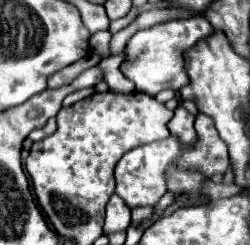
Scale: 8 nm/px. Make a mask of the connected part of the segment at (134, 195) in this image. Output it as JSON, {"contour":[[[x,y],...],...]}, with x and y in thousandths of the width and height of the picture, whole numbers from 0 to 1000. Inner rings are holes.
{"contour":[[[824,465],[784,473],[784,547],[792,547],[784,580],[752,596],[712,580],[704,555],[672,555],[656,571],[600,580],[544,612],[520,612],[512,629],[488,637],[488,653],[464,669],[464,792],[504,824],[512,849],[624,833],[672,784],[664,710],[680,678],[704,678],[720,694],[776,694],[824,727],[848,727],[856,710],[896,710],[912,694],[920,678],[912,596],[872,555],[840,473]]]}

